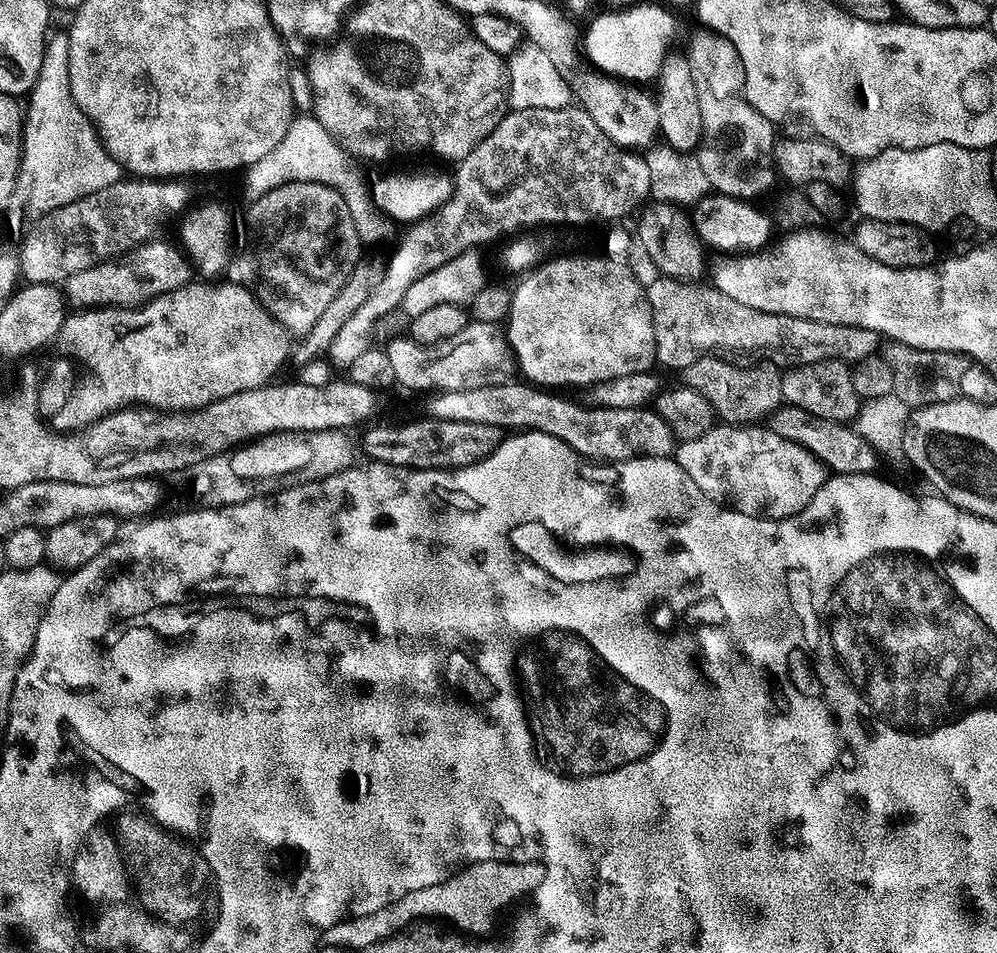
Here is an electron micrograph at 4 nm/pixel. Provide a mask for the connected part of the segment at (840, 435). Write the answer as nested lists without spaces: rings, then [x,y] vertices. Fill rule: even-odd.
[[[781,406],[768,417],[766,424],[774,434],[805,448],[814,458],[820,460],[829,473],[858,475],[860,473],[872,474],[877,471],[876,450],[871,448],[851,427],[843,423],[818,418],[806,410]]]

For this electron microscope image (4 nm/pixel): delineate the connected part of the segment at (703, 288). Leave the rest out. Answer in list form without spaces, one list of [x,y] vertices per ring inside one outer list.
[[[669,276],[655,279],[646,284],[646,312],[650,317],[656,360],[664,363],[668,368],[680,370],[686,363],[685,357],[676,348],[676,340],[680,340],[680,344],[696,344],[696,354],[704,354],[704,344],[724,344],[720,351],[724,354],[777,352],[780,356],[789,356],[796,364],[841,360],[843,364],[849,366],[855,366],[867,356],[877,355],[882,344],[882,337],[878,333],[874,330],[862,330],[862,326],[834,326],[806,318],[790,318],[786,314],[766,314],[766,310],[750,310],[750,306],[742,306],[742,302],[734,302],[734,298],[726,298],[726,294],[722,294],[717,288],[704,282],[672,280]]]

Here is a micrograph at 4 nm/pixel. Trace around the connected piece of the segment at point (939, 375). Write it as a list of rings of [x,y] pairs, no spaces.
[[[895,342],[889,343],[887,347],[883,349],[882,357],[893,374],[892,391],[902,402],[908,404],[909,409],[924,408],[928,404],[946,402],[960,396],[962,377],[970,366],[967,356],[957,352],[918,350]]]

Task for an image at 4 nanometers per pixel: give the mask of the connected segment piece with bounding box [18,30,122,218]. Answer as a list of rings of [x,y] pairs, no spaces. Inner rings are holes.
[[[53,31],[48,43],[44,46],[42,70],[38,70],[36,84],[26,96],[24,112],[24,135],[20,149],[19,183],[24,188],[24,204],[28,207],[29,217],[39,218],[58,210],[62,206],[70,206],[70,202],[78,202],[78,198],[86,198],[106,186],[122,179],[122,169],[114,157],[104,148],[96,128],[91,120],[78,110],[74,98],[70,94],[70,74],[68,73],[68,34],[67,31]]]

